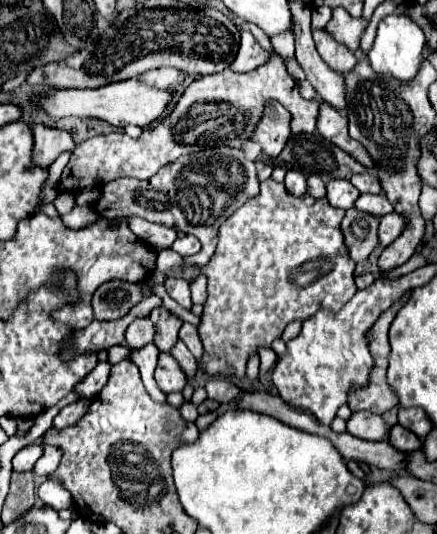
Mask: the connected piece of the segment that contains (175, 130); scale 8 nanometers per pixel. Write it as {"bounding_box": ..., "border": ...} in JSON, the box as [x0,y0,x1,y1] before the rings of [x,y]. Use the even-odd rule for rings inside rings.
{"bounding_box":[69,22,323,190],"border":[[[243,22],[237,24],[237,28],[251,32],[259,46],[269,52],[269,60],[263,66],[245,74],[223,70],[195,80],[191,86],[185,88],[173,112],[167,118],[163,118],[157,126],[143,128],[139,138],[131,138],[125,132],[111,132],[101,134],[97,138],[89,138],[89,142],[79,144],[71,154],[69,162],[71,176],[75,178],[75,190],[101,186],[117,178],[147,180],[153,174],[157,174],[163,166],[175,162],[179,156],[193,154],[209,146],[223,144],[229,148],[241,148],[247,140],[251,140],[257,124],[265,114],[265,108],[271,102],[281,102],[291,112],[293,134],[315,132],[315,122],[323,100],[305,100],[301,96],[299,84],[289,76],[283,58],[273,50],[271,40],[265,38],[265,34],[261,34],[257,26]]]}

